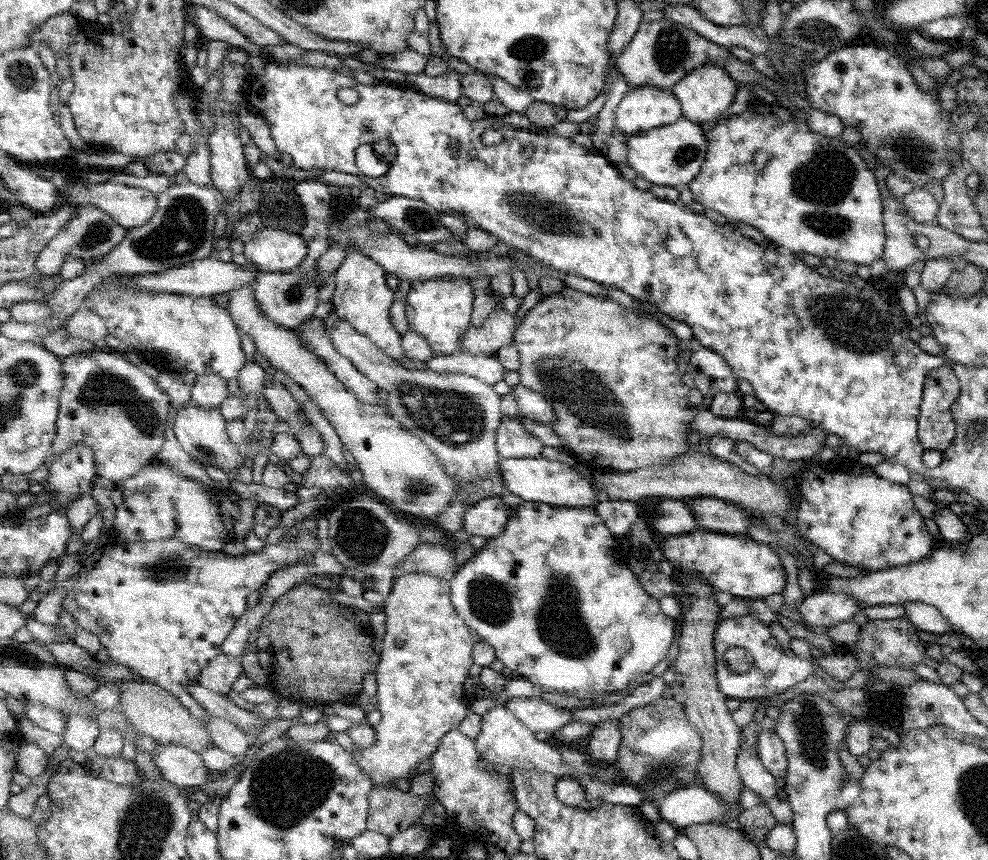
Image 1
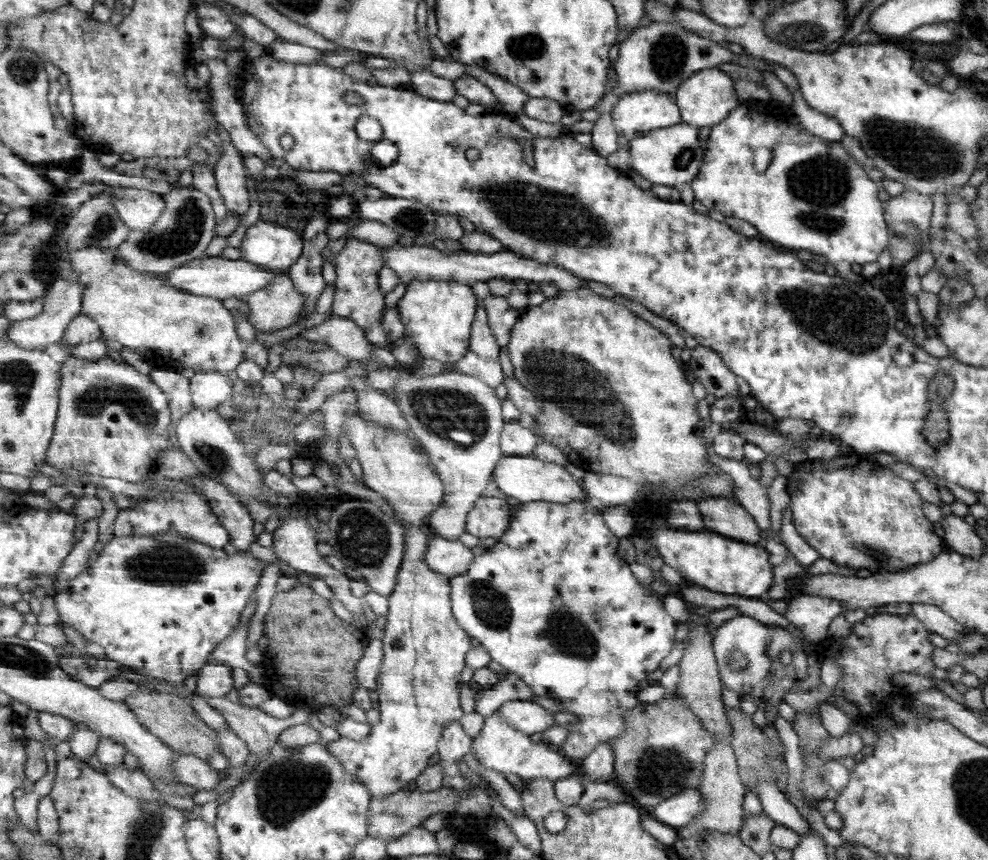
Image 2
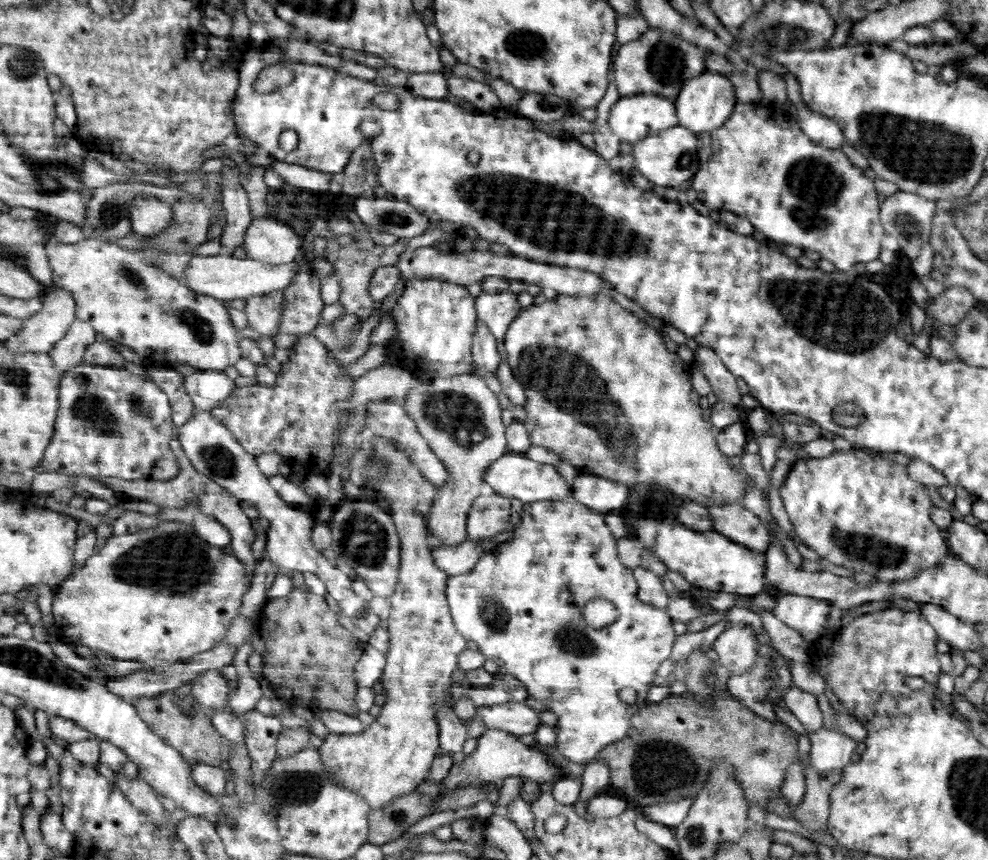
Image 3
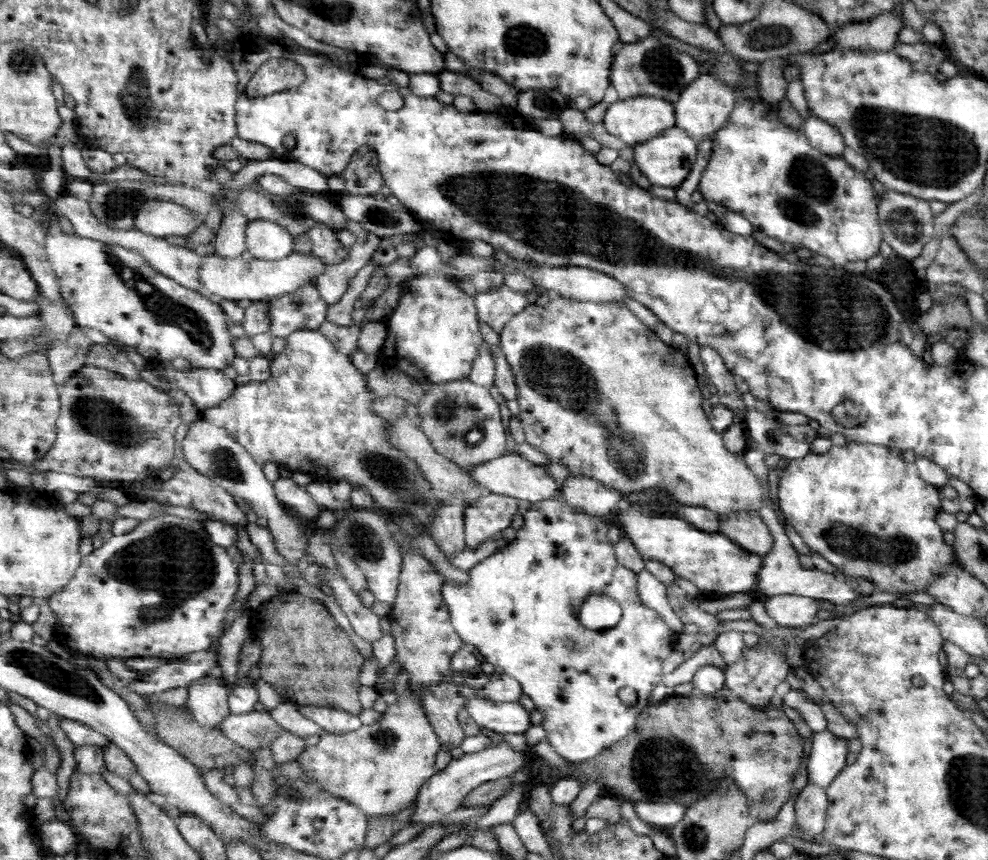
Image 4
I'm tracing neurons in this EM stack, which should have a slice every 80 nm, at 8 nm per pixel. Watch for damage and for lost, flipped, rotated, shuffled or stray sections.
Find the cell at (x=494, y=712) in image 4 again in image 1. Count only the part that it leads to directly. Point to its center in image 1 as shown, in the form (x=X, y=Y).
(x=539, y=717)

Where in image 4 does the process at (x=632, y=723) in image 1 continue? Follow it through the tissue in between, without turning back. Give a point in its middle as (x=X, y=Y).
(x=680, y=749)

